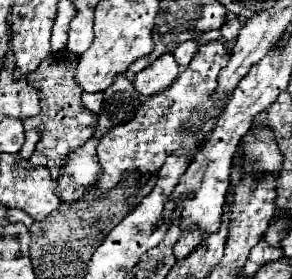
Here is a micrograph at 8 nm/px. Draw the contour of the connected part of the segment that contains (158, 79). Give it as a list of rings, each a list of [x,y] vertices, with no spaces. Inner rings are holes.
[[[162,54],[158,60],[154,60],[154,64],[150,64],[148,68],[136,74],[134,88],[144,96],[152,96],[168,88],[178,78],[178,74],[180,74],[180,68],[174,56]]]

